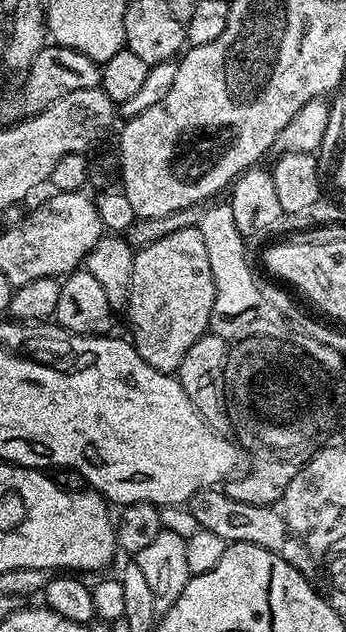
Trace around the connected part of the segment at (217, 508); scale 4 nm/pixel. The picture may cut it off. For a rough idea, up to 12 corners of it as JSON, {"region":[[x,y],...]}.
{"region":[[222,489],[189,503],[196,527],[229,544],[257,544],[297,572],[321,574],[315,554],[275,506],[241,504]]}

